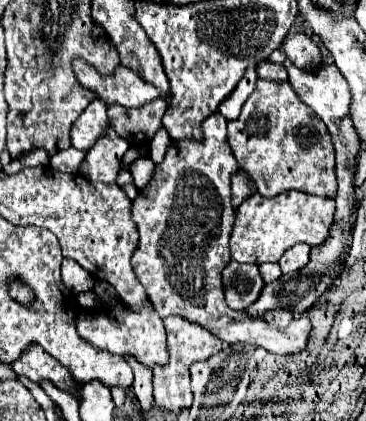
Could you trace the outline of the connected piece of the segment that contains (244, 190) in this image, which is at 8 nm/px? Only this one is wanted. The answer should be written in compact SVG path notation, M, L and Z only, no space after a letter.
M238 173L236 177L232 177L232 201L234 201L234 207L238 207L248 195L250 195L248 177L244 177L244 173Z

